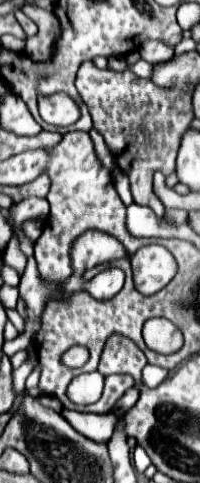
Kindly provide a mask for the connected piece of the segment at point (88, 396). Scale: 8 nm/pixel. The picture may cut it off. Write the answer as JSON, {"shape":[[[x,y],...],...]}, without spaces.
{"shape":[[[94,371],[77,376],[69,384],[67,396],[75,404],[94,403],[97,401],[97,396],[101,396],[101,390],[103,390],[103,376],[98,371]]]}

